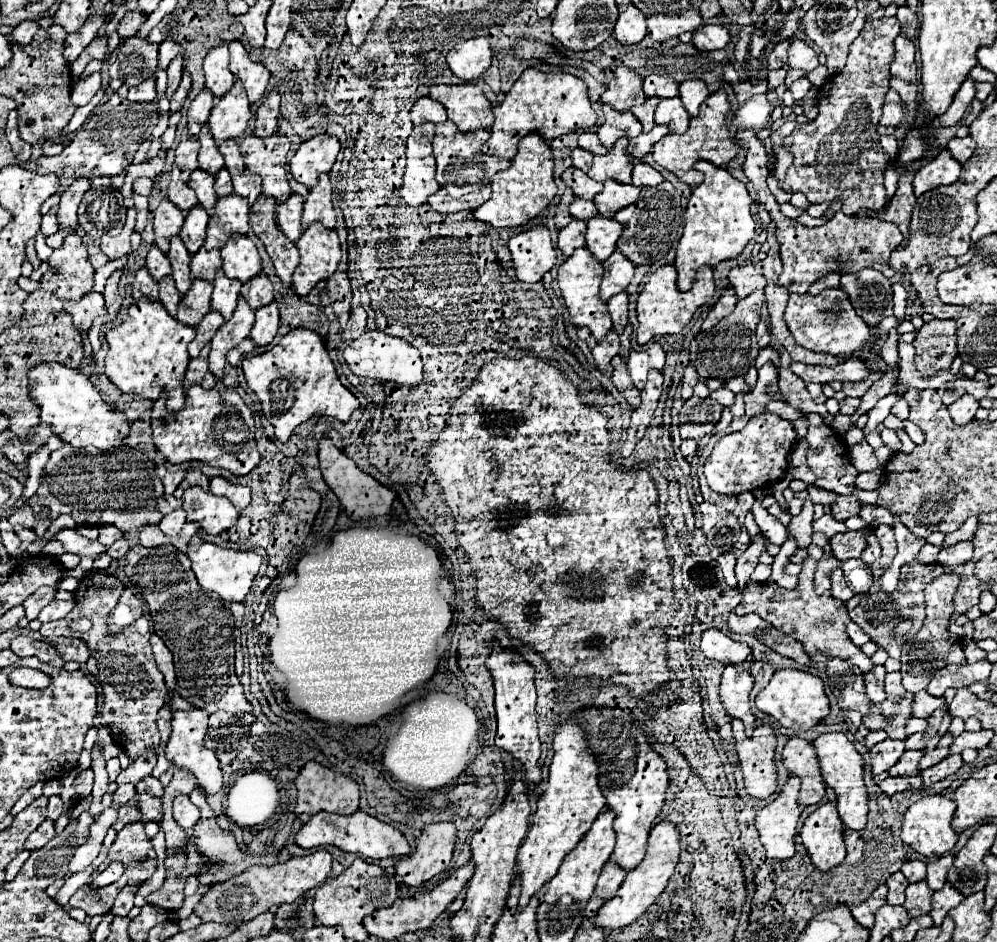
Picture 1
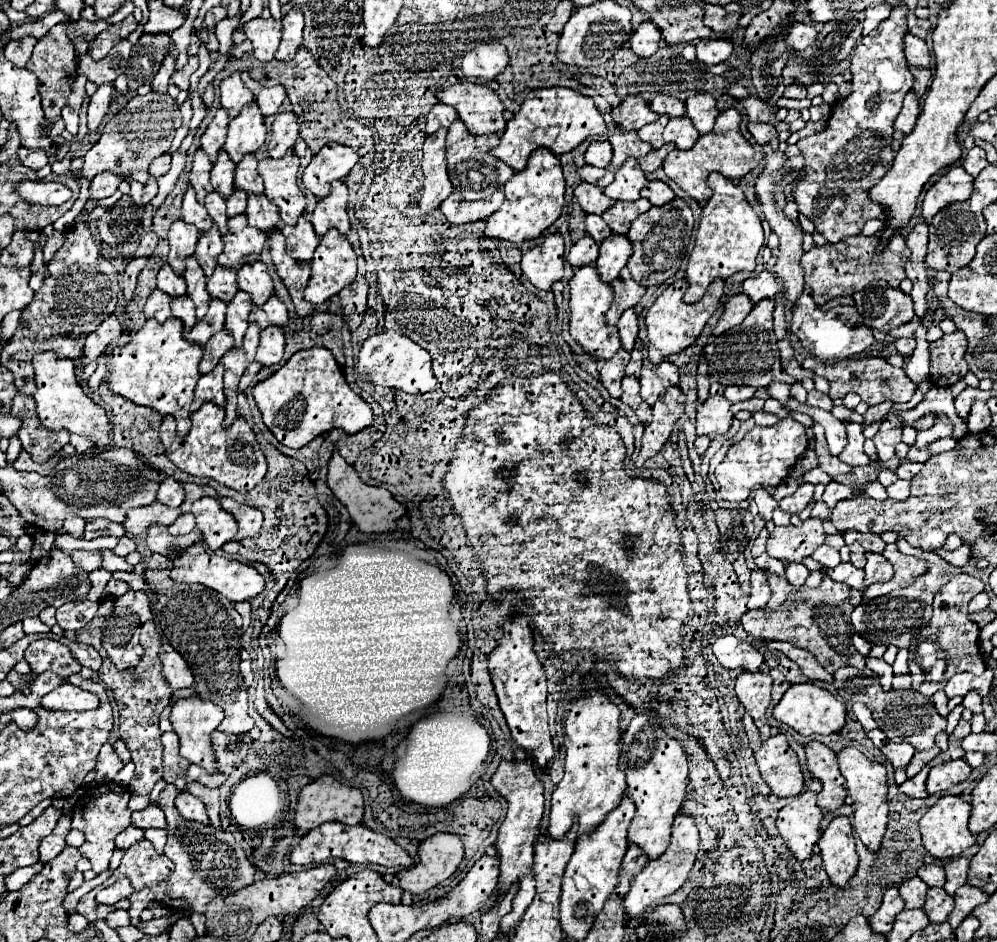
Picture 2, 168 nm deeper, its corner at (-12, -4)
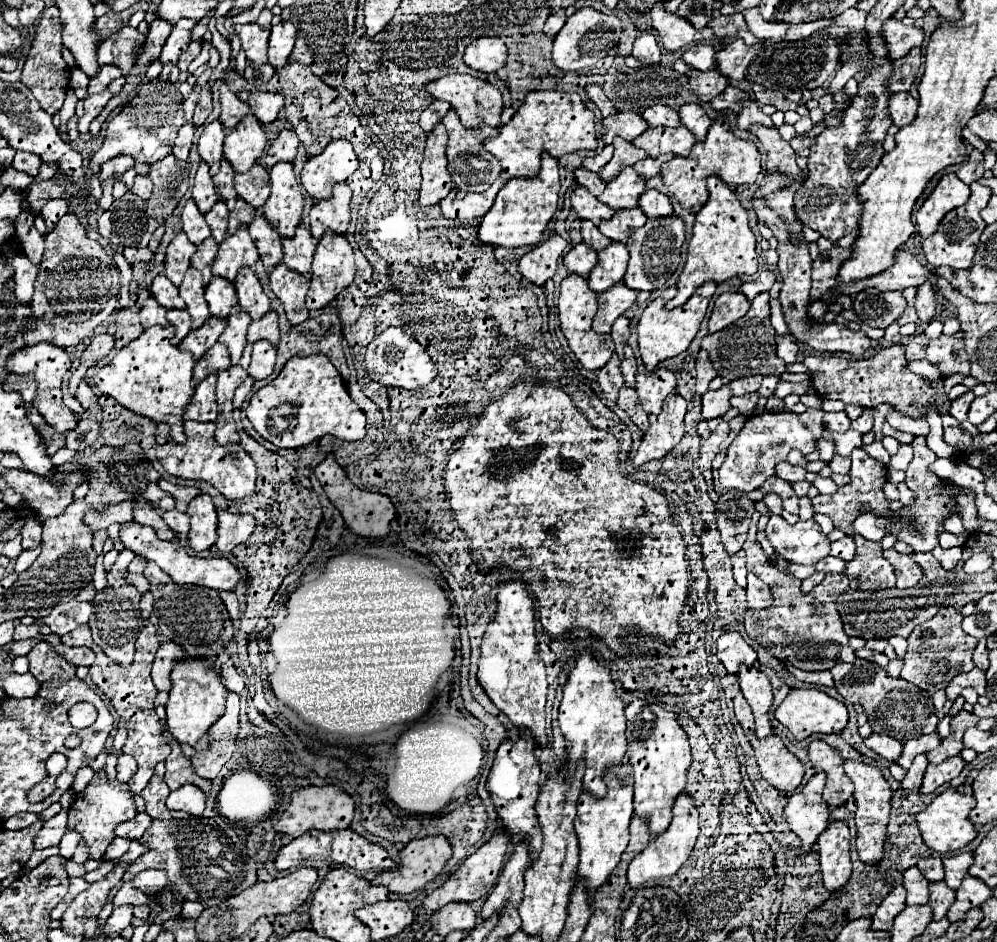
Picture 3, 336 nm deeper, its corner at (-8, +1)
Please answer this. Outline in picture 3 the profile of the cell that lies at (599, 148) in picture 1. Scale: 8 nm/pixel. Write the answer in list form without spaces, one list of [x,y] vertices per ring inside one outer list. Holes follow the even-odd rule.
[[[608,144],[608,146],[604,146],[596,156],[584,158],[584,160],[582,160],[582,166],[588,168],[588,170],[592,170],[592,172],[598,172],[598,170],[612,158],[612,152],[614,152],[614,146]]]

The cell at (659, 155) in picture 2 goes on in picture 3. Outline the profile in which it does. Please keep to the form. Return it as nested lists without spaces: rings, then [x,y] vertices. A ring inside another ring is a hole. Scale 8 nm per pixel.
[[[662,154],[662,156],[658,156],[658,158],[644,158],[644,160],[640,160],[640,162],[634,164],[634,170],[648,180],[648,178],[656,176],[656,174],[660,172],[660,166],[662,166],[666,160],[670,160],[670,158],[672,158],[672,154]]]

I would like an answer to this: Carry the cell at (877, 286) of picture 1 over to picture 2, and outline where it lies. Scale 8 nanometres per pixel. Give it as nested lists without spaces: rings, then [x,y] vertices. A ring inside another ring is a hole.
[[[874,281],[864,291],[854,293],[854,301],[862,315],[862,323],[870,329],[890,331],[914,317],[910,295],[882,281]]]

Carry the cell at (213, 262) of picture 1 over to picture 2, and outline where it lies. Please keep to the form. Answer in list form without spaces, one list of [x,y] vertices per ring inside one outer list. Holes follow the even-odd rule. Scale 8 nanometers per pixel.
[[[216,267],[214,275],[208,279],[208,293],[210,297],[216,297],[224,303],[230,303],[232,297],[236,295],[238,285],[236,285],[236,271],[234,269],[224,269]]]

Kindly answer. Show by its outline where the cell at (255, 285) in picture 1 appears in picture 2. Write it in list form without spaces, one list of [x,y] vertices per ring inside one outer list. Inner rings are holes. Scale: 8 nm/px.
[[[272,295],[262,307],[254,307],[250,313],[250,321],[254,321],[260,329],[266,329],[270,325],[276,327],[286,327],[288,325],[288,311],[286,305]]]

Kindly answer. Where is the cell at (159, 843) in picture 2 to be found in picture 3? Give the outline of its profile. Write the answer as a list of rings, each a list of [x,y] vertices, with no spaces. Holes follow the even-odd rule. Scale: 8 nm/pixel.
[[[132,840],[128,852],[118,859],[116,863],[120,862],[132,862],[140,856],[140,854],[145,853],[148,850],[148,847],[140,842],[140,840]]]

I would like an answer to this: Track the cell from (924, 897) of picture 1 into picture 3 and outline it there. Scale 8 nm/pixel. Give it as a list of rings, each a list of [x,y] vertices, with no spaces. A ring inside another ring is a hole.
[[[930,882],[930,900],[928,906],[932,908],[934,920],[942,920],[948,912],[948,908],[954,902],[954,892],[946,886],[946,882]]]

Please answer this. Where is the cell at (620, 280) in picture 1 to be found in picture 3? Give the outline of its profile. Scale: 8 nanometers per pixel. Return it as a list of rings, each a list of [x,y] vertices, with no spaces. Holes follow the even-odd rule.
[[[618,282],[610,286],[606,292],[598,294],[598,312],[594,316],[592,328],[600,334],[608,334],[612,330],[614,320],[622,316],[624,310],[634,304],[636,296],[638,292],[630,290],[624,282]]]

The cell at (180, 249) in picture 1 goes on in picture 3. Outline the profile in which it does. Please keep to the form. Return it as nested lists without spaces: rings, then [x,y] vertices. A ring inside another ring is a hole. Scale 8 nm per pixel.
[[[188,268],[184,274],[184,280],[180,284],[180,296],[186,302],[186,308],[192,316],[192,328],[198,328],[204,324],[204,320],[210,316],[208,304],[204,300],[204,284],[202,284],[202,274],[196,268]]]

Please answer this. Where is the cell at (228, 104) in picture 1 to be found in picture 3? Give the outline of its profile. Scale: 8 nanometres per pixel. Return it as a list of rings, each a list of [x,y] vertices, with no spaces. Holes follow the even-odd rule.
[[[246,114],[236,128],[224,138],[224,158],[232,164],[236,172],[250,170],[250,166],[260,158],[266,146],[266,132],[254,114]]]

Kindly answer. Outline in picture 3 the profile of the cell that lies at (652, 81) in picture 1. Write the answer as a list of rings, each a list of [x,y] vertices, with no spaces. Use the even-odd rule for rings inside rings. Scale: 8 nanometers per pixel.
[[[654,104],[648,106],[642,112],[642,118],[648,120],[650,126],[680,126],[680,118],[678,118],[678,110],[670,108],[670,106],[662,106],[662,104]]]

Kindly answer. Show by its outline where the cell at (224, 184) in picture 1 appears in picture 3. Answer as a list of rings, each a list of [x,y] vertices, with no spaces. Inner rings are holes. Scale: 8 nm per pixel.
[[[238,198],[234,210],[230,212],[230,218],[228,218],[228,232],[232,234],[240,224],[248,224],[252,220],[252,214],[254,214],[254,208],[248,206],[248,202],[244,202],[242,198]]]

